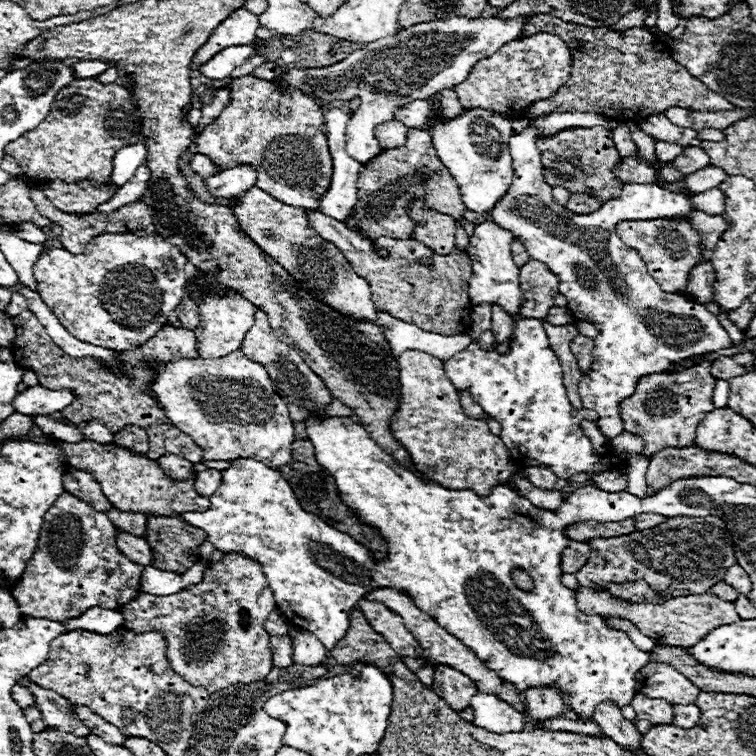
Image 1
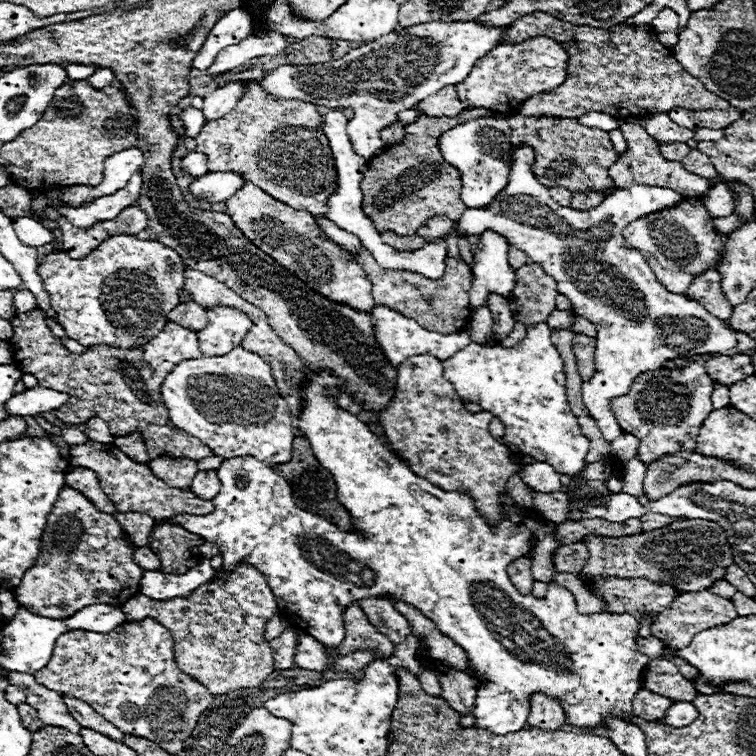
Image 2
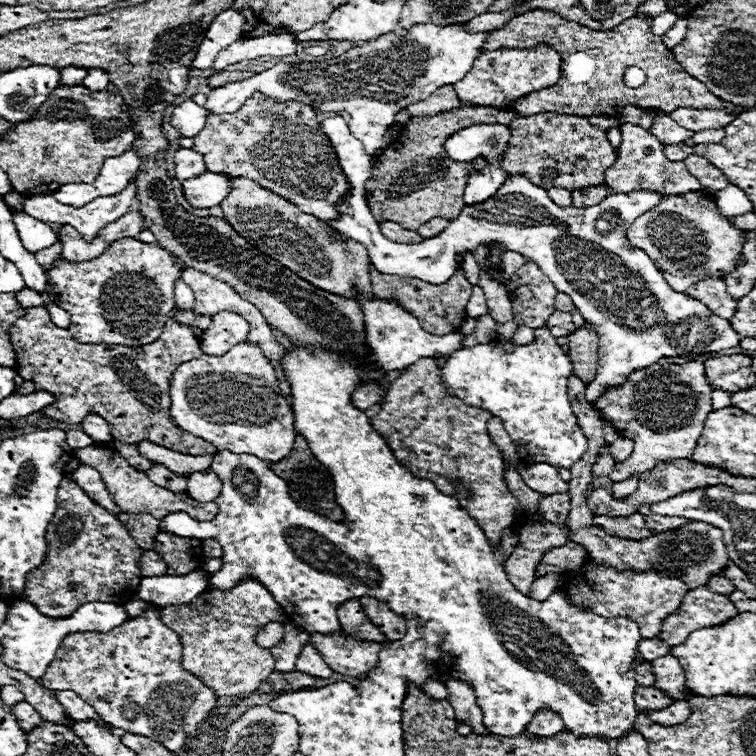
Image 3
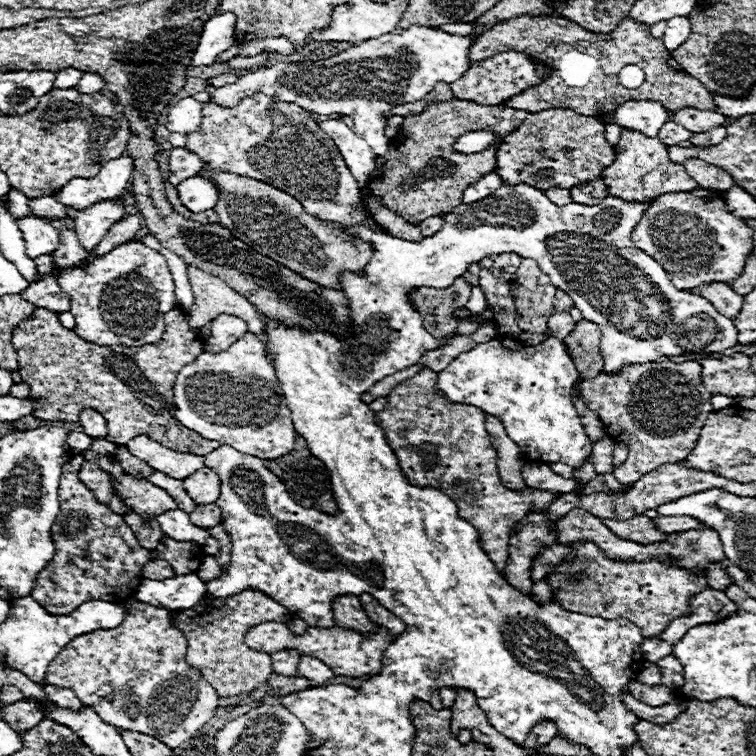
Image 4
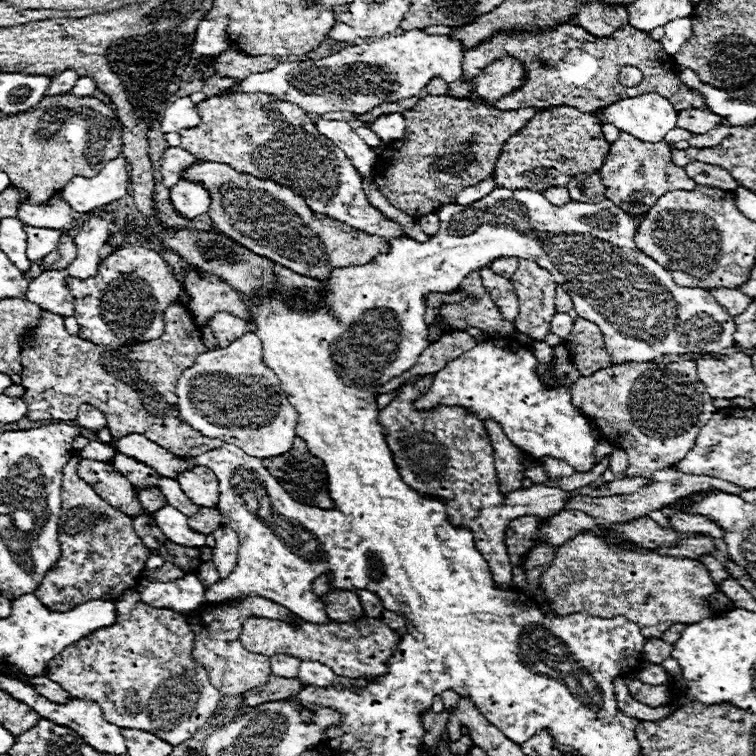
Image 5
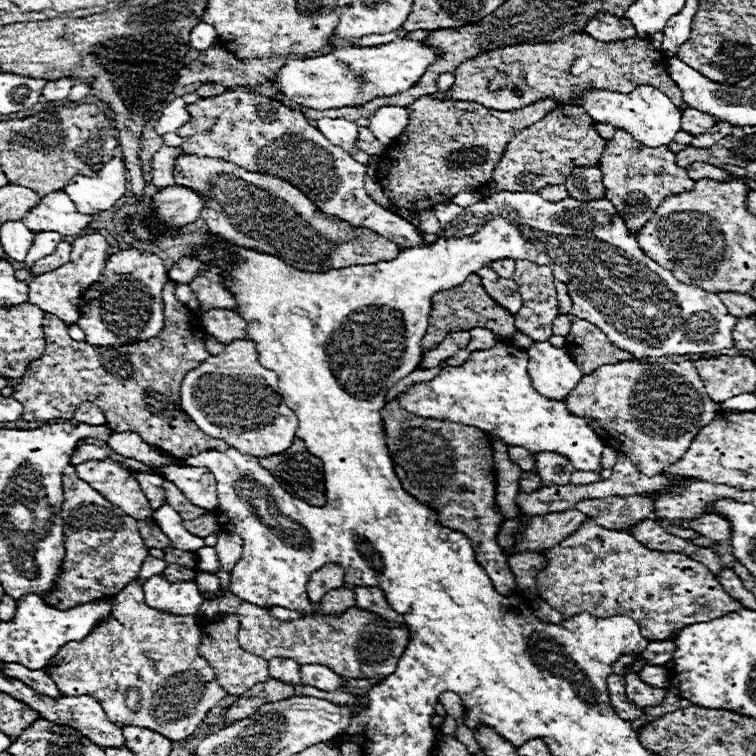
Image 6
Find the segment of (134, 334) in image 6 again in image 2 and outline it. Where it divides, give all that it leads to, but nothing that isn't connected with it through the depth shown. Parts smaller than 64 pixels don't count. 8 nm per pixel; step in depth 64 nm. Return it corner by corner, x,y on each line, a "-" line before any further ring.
130,234
110,236
96,250
84,258
70,258
58,250
48,254
38,274
44,282
44,290
50,294
52,308
70,338
84,342
84,346
112,346
112,348
136,348
150,342
168,322
168,312
180,304
180,290
184,288
184,260
178,252
156,240
138,240

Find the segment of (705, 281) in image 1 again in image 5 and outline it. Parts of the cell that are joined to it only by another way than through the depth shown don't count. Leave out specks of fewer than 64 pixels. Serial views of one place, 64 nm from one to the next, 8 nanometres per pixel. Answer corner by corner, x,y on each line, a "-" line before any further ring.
714,288
714,290
710,290
710,294
716,298
716,302
720,306
724,306
728,310
730,316
742,314
750,302
750,298
746,294
740,294
740,290
734,290
734,288

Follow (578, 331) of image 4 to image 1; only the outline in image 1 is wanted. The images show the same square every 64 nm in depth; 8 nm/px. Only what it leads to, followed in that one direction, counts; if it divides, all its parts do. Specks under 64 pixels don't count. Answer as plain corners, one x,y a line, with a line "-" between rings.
578,334
570,342
570,350
572,350
572,354
576,354
584,372
588,372
588,368
592,364
592,348
594,348
594,340
588,338
588,336
582,336
582,334

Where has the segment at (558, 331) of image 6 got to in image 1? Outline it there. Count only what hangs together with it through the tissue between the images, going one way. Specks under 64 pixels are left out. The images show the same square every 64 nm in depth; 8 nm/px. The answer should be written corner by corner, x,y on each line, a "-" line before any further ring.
552,306
546,320
548,320
550,324
554,324
554,326
564,326
564,324
572,324
572,322
574,322
574,316
572,316
572,312
570,312
568,308

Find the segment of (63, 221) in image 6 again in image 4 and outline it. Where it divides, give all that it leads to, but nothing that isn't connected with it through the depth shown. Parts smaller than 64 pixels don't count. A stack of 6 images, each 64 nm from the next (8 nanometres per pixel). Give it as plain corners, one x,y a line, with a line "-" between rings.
14,188
8,192
8,210
14,218
20,218
20,214
32,214
28,210
28,198
22,192
16,192

